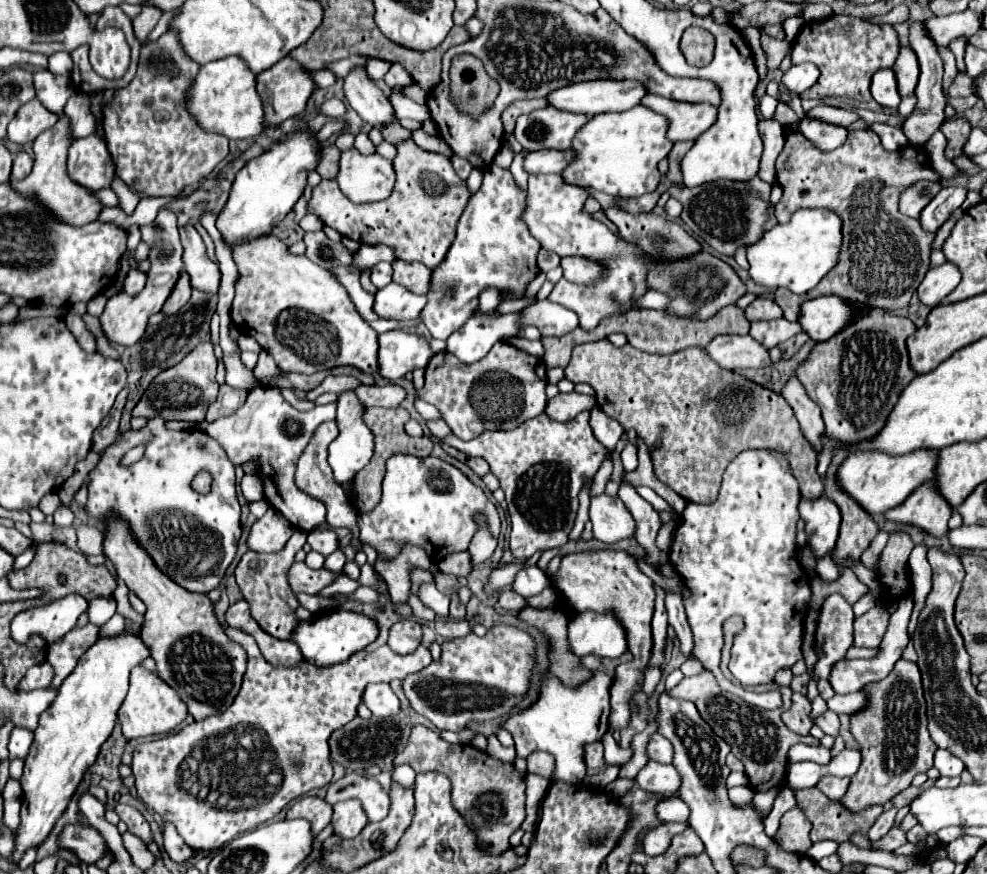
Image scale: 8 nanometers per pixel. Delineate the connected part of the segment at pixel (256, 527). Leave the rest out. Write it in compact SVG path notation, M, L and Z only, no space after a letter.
M268 508L268 512L252 524L246 546L254 552L278 552L292 532L294 528L290 530L290 522L278 510Z

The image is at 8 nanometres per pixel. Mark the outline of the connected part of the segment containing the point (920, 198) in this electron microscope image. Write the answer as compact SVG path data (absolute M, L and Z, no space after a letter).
M918 180L918 184L912 184L910 188L906 188L900 196L900 212L910 216L910 218L918 218L920 212L924 210L924 206L940 192L940 182L928 182L928 180Z

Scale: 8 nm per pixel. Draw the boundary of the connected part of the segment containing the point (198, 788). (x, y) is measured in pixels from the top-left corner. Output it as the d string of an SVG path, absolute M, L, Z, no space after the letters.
M226 628L226 636L238 642L248 654L248 670L232 706L222 714L188 724L176 734L138 744L132 762L136 790L142 802L164 822L174 824L188 846L208 852L214 852L242 832L254 830L260 824L272 820L294 798L330 784L332 766L328 738L332 730L342 728L356 716L356 708L362 702L362 692L366 686L374 682L392 682L394 678L418 672L432 662L430 650L426 646L418 646L416 652L410 652L410 656L394 654L388 646L380 646L370 654L366 650L356 652L342 664L318 668L314 664L302 662L294 664L294 668L282 668L280 664L266 662L256 640L246 632Z

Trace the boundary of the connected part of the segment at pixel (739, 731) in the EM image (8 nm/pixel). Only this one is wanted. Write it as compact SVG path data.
M702 670L696 676L684 678L676 688L672 688L668 694L676 696L676 698L684 698L684 700L692 700L698 706L700 716L712 726L712 730L724 740L728 742L728 746L732 748L732 754L738 756L738 760L742 760L742 764L746 766L746 774L750 778L750 786L754 790L768 790L774 784L780 784L784 780L786 774L786 762L788 762L788 748L802 742L802 744L820 744L820 740L816 740L814 736L798 736L794 732L790 732L786 728L786 724L782 722L780 714L790 708L792 700L792 690L790 686L780 686L784 704L778 710L762 710L758 706L746 704L744 700L740 700L738 696L732 696L724 690L720 690L714 674L710 670Z

